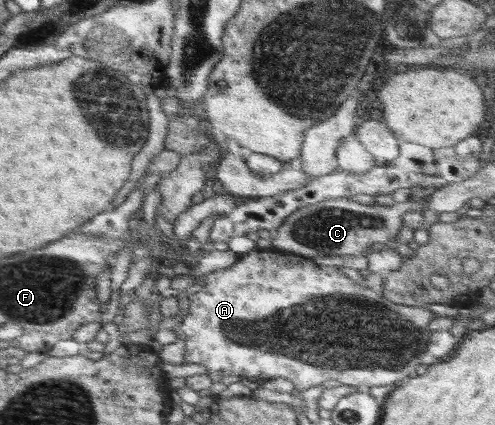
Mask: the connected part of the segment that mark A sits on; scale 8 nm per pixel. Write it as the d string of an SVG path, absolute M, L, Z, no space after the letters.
M256 248L251 252L240 255L237 262L229 268L207 274L204 278L205 286L196 294L189 296L188 313L180 322L181 330L185 334L184 362L202 364L211 375L223 380L237 379L240 376L247 376L247 378L258 382L279 377L288 378L299 392L307 390L311 386L323 384L325 380L337 380L341 384L356 386L360 389L368 389L372 386L392 387L397 380L404 380L414 375L415 369L420 364L419 360L432 336L428 322L437 317L427 307L399 305L387 300L382 294L375 293L367 286L360 286L347 278L345 274L338 270L337 266L318 266L310 258L287 253L276 248L272 250Z

